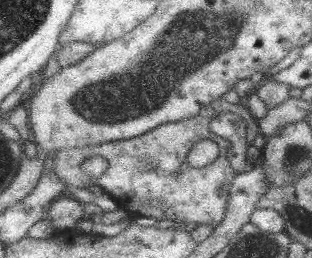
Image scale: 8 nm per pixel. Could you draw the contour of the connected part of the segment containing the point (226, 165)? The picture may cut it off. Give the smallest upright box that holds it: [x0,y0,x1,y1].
[54,98,262,229]

